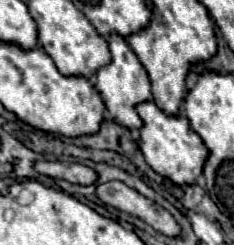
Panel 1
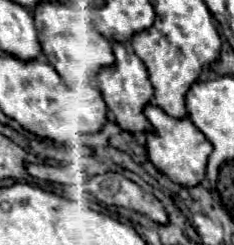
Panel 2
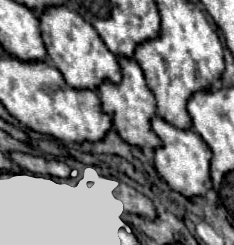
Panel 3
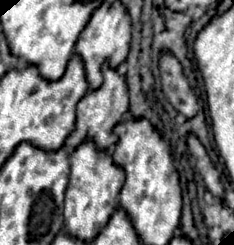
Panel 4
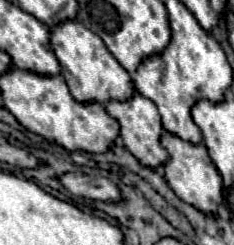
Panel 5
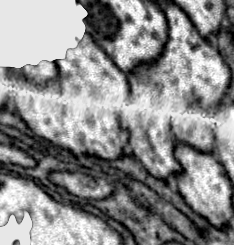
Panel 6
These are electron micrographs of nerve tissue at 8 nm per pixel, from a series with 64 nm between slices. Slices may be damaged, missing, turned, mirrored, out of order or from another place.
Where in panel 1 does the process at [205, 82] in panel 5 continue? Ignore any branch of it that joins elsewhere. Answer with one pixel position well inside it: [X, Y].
[181, 33]

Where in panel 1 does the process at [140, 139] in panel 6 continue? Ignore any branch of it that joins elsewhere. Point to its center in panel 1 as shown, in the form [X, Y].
[123, 84]

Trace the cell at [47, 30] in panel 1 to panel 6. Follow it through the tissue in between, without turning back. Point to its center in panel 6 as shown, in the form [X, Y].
[89, 77]

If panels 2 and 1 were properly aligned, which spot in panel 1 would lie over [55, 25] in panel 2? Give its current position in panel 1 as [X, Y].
[55, 20]

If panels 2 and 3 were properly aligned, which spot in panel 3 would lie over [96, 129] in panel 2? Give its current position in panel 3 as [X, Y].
[97, 134]

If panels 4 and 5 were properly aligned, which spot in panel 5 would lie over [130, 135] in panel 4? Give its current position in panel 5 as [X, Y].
[99, 124]

